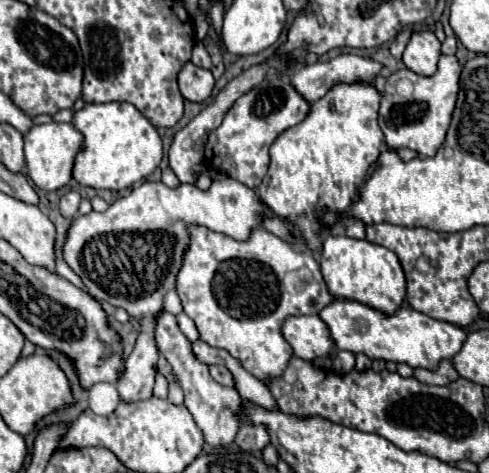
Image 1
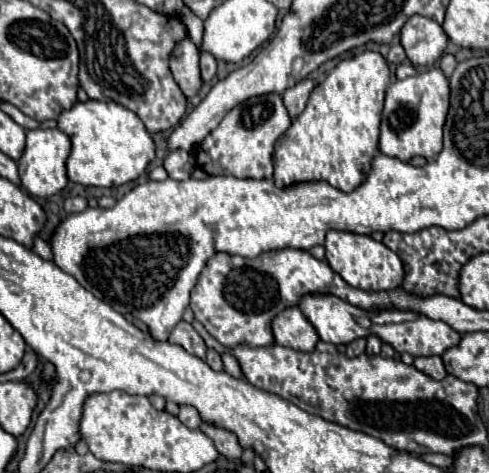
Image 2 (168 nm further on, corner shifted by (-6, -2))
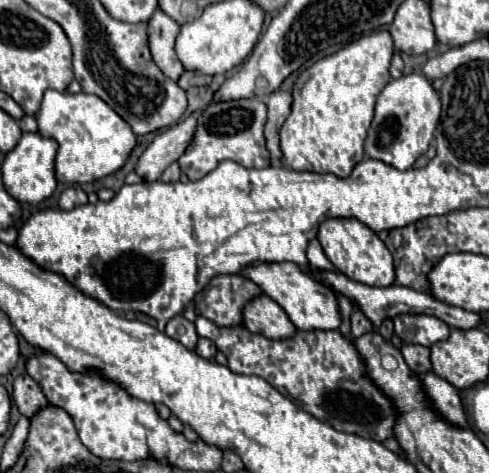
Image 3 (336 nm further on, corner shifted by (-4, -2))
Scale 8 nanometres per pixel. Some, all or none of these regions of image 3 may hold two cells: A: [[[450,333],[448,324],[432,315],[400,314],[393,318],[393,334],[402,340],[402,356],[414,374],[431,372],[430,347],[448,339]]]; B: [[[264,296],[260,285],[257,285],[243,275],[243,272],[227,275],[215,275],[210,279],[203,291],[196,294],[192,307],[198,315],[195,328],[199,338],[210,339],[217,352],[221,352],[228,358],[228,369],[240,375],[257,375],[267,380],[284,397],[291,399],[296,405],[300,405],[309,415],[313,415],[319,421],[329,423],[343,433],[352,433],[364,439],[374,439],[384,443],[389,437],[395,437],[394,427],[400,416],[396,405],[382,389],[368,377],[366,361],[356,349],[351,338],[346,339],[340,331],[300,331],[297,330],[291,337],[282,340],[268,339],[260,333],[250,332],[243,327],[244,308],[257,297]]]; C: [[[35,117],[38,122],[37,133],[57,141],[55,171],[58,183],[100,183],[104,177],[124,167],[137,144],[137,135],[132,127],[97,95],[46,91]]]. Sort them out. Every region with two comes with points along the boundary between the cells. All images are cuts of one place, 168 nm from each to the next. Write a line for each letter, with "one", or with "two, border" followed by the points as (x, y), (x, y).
A: two, border (403, 344), (422, 344), (429, 348)
B: two, border (198, 316), (208, 318), (218, 326), (242, 326)
C: one

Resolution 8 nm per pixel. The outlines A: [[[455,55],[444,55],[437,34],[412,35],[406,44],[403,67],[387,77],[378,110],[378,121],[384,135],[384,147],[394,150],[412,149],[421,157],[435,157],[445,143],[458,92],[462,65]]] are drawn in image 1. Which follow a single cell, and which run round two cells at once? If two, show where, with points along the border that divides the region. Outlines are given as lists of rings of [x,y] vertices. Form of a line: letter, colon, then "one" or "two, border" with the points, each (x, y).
A: two, border (442, 54), (438, 59), (435, 73), (430, 76), (422, 76), (407, 67), (403, 67)

